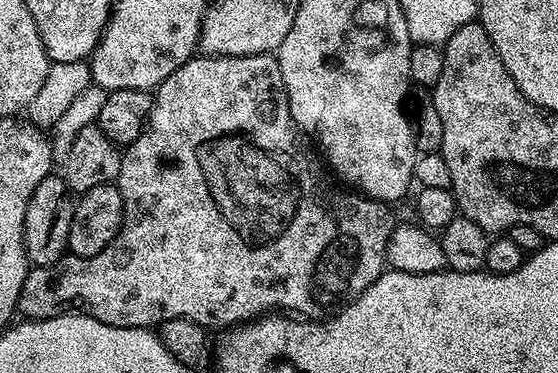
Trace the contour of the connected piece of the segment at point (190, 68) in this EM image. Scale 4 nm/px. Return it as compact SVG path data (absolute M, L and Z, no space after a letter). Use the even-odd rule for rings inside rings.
M258 53L257 55L241 55L240 57L212 57L210 55L196 55L190 57L188 61L181 67L177 67L177 71L173 71L173 75L169 75L160 83L158 89L154 90L153 100L151 102L151 113L147 117L147 127L143 130L140 137L135 140L132 145L126 146L123 153L123 162L121 163L121 171L117 178L117 184L119 186L119 194L123 200L123 228L121 230L122 238L129 239L130 245L119 249L116 244L105 247L105 251L101 251L97 255L92 257L73 257L70 255L64 255L59 258L58 261L54 261L52 265L36 265L30 270L25 279L25 283L21 287L21 295L19 296L19 303L17 306L18 312L22 314L24 318L33 321L44 321L50 317L60 317L63 313L83 313L87 317L97 319L101 323L109 323L113 327L129 327L130 329L151 329L152 327L158 327L163 322L169 319L177 319L178 317L188 317L190 321L195 321L198 325L204 327L210 327L212 330L219 329L218 331L226 330L228 327L234 327L236 325L244 324L248 321L256 320L264 315L274 314L276 311L282 311L287 315L298 315L303 319L323 319L328 315L334 314L336 310L347 304L348 301L360 297L364 291L367 290L373 282L379 278L380 275L385 272L385 266L387 262L387 244L390 241L390 235L394 232L397 226L397 219L395 219L395 213L390 204L385 201L374 201L372 197L364 197L362 193L358 191L348 191L346 188L338 189L329 178L323 174L325 165L322 160L317 156L316 150L307 143L308 138L305 136L302 129L295 124L295 120L291 115L290 107L287 103L287 93L284 89L282 73L279 70L279 62L270 53ZM181 233L189 233L191 241L187 245L183 245L181 241Z

